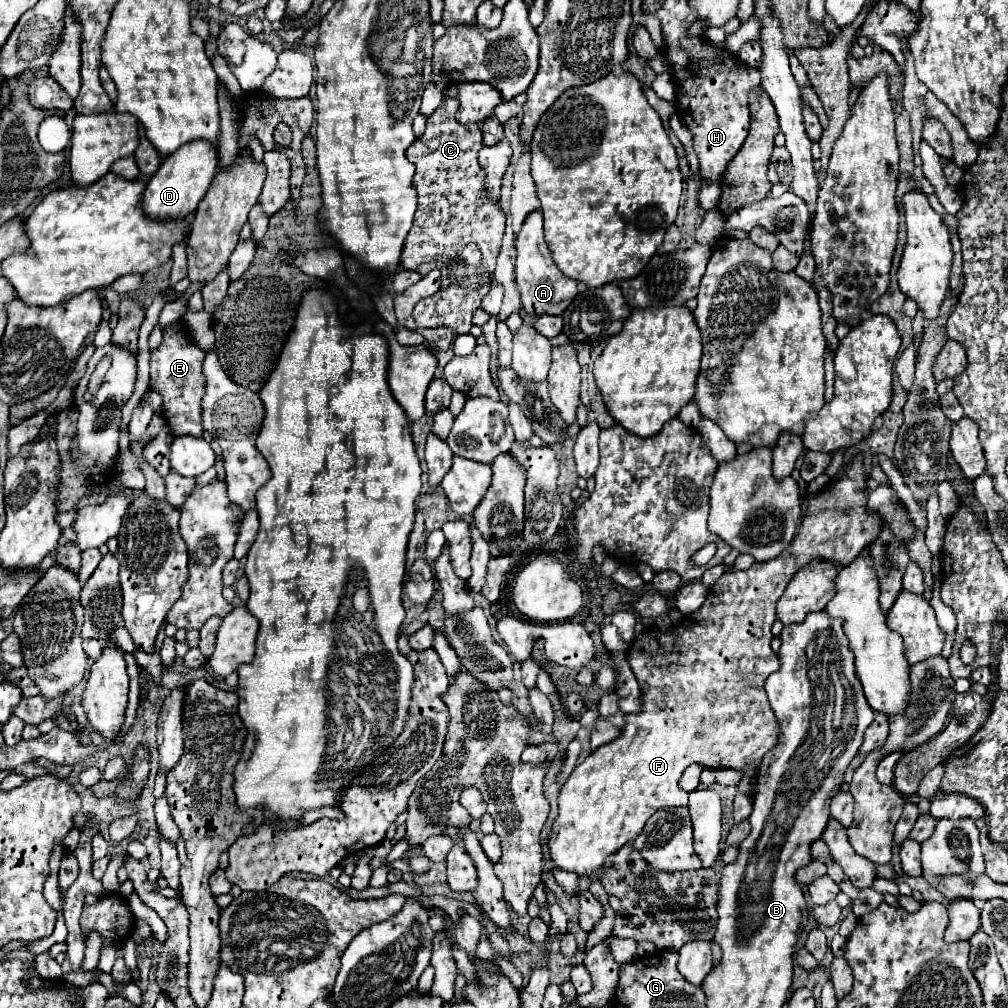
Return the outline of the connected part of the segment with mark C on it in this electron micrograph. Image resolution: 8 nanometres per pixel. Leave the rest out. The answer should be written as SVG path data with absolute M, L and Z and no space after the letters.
M446 97L442 107L434 111L426 121L426 131L420 139L416 139L408 151L406 157L410 163L414 163L414 187L418 195L418 209L414 215L414 223L410 233L406 235L404 249L400 255L400 265L404 269L414 269L420 275L426 275L432 269L442 271L442 289L432 295L430 299L420 301L414 307L414 319L420 327L450 327L456 333L468 333L472 327L472 315L480 307L484 295L490 289L496 257L500 251L500 241L504 235L504 223L506 215L498 201L488 201L488 195L484 193L484 169L478 163L478 151L482 149L482 131L478 125L462 125L454 119L458 109L458 101Z

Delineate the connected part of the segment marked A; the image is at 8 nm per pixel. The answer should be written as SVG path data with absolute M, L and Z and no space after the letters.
M532 211L526 217L526 221L516 237L516 251L518 251L516 283L518 283L520 295L522 295L524 309L530 315L560 315L572 303L572 299L578 295L578 289L576 289L576 281L564 277L564 273L560 273L560 269L552 261L552 255L548 253L540 211Z

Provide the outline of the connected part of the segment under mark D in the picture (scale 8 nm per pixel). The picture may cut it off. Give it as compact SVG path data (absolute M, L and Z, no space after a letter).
M192 141L182 145L172 157L166 157L160 169L148 181L144 191L144 211L156 219L178 219L188 217L196 211L198 201L206 195L214 175L218 171L218 147L212 149L208 141Z

